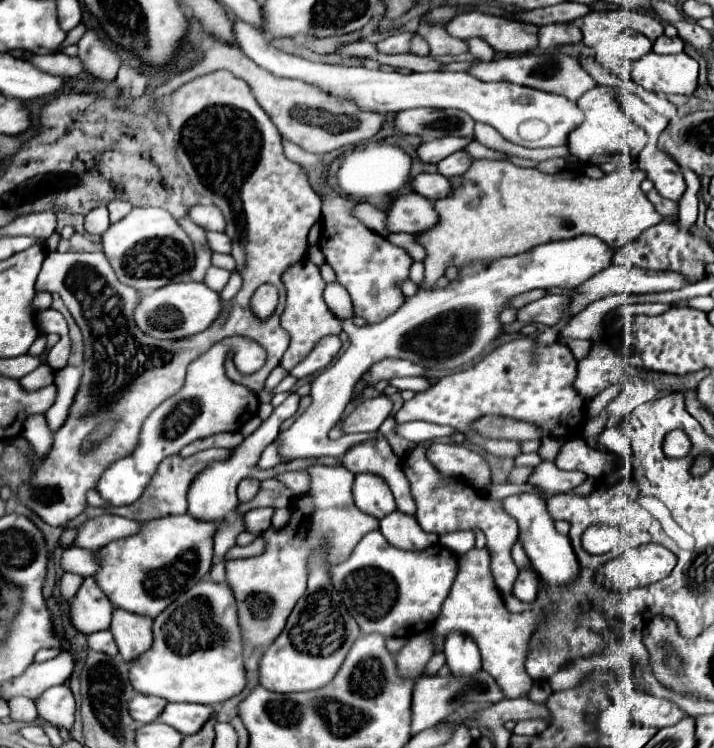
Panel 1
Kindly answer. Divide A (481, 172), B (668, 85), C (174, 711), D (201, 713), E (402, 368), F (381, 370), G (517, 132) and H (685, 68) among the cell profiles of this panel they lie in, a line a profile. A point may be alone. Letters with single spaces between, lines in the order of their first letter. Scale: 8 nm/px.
A
B H
C D
E F
G

